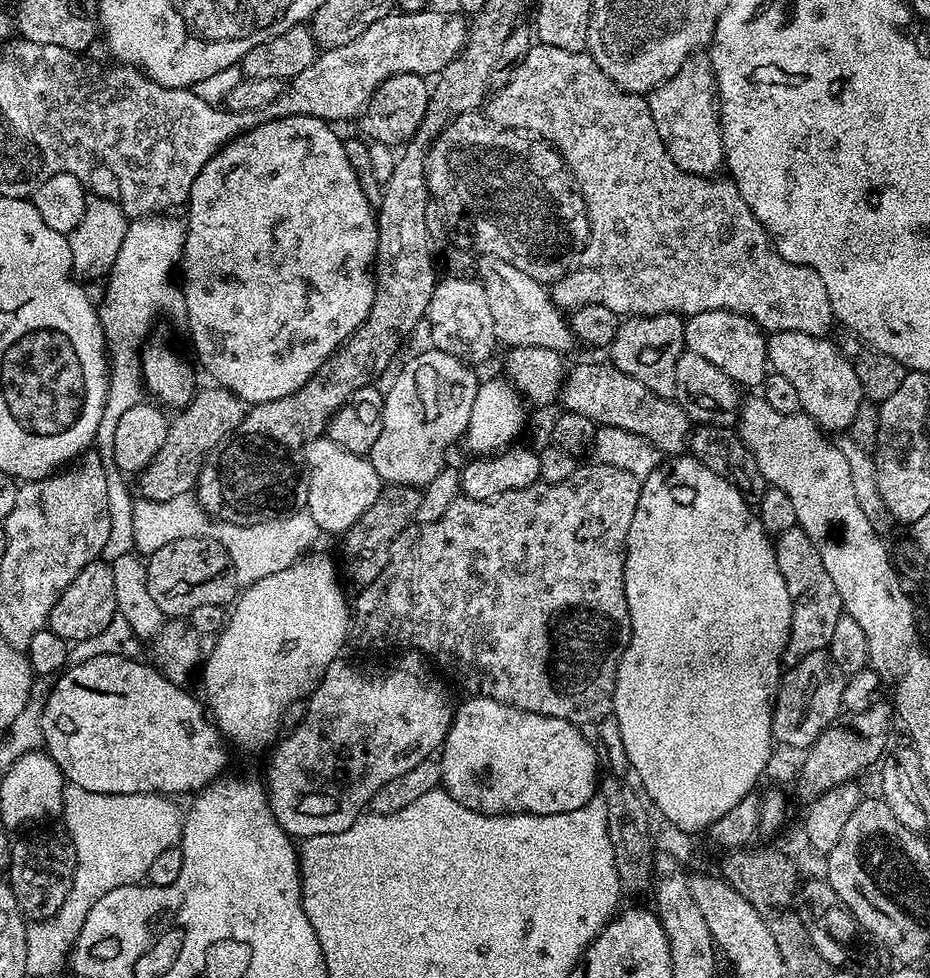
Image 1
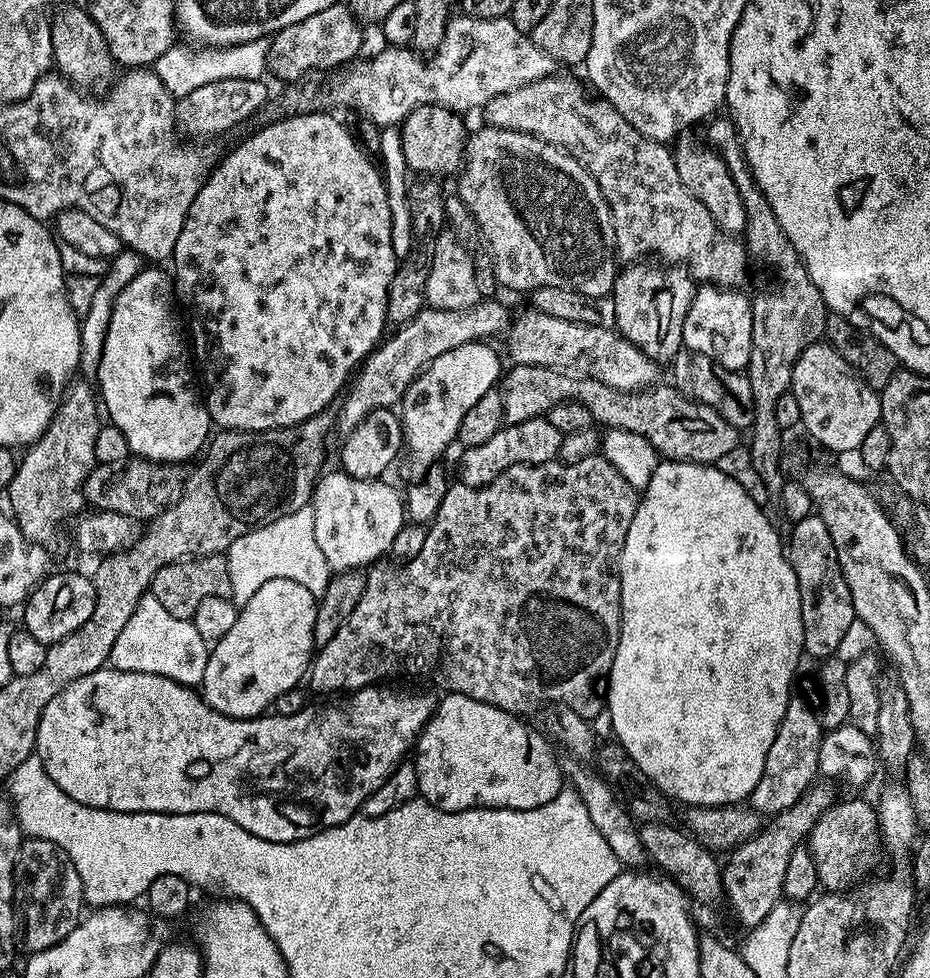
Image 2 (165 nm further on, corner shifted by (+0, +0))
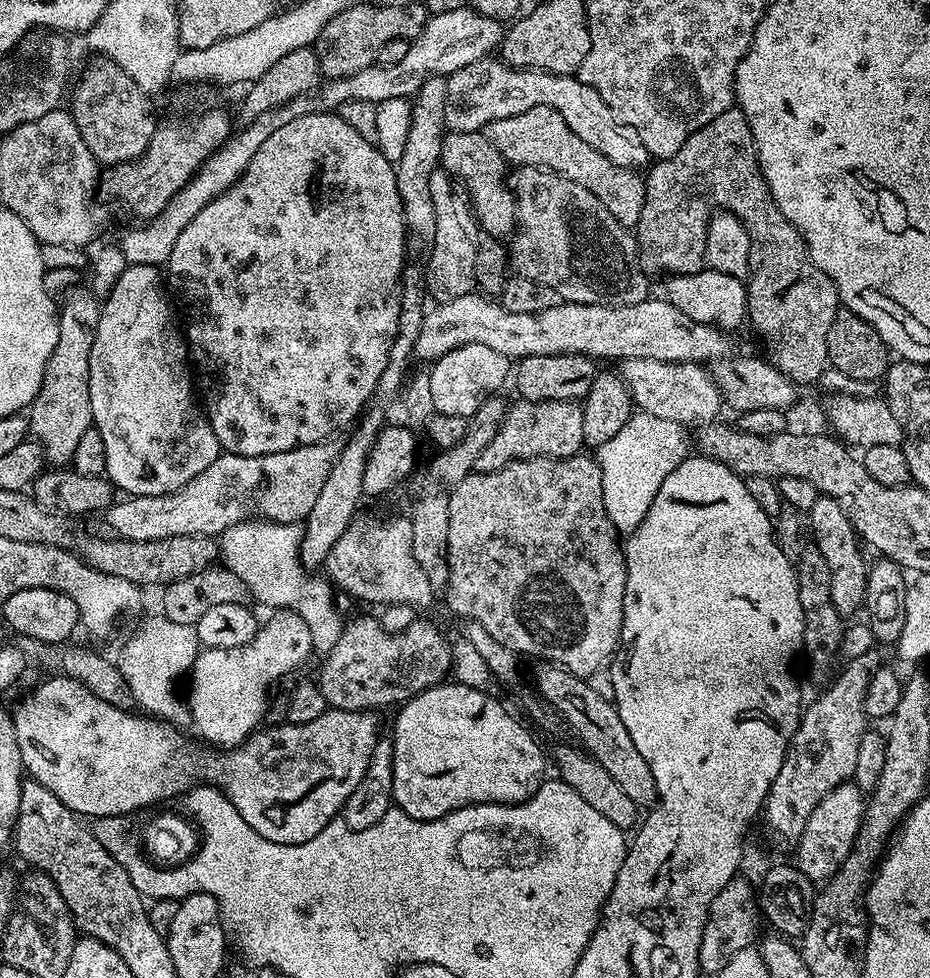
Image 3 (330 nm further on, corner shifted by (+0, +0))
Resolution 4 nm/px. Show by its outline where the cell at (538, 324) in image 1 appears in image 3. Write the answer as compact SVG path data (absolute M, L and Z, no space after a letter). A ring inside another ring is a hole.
M626 359L621 361L621 364L618 368L619 375L622 376L624 380L624 384L627 385L628 391L632 394L632 401L637 406L639 411L643 411L646 413L653 414L653 416L658 418L666 418L667 421L676 421L679 424L685 426L691 426L692 423L698 422L697 424L705 424L711 423L717 419L716 414L719 412L720 408L722 409L723 405L723 396L720 394L720 391L717 388L717 384L713 382L713 378L711 373L703 366L693 363L692 361L688 361L686 363L666 363L662 362L660 359Z

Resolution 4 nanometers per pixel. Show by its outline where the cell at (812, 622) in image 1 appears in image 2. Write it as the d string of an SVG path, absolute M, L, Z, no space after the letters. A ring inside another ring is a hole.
M819 514L797 520L791 527L792 537L787 537L786 555L798 578L798 590L802 598L805 653L809 657L835 657L852 624L857 623L857 618L854 602L850 598L850 586L846 586L846 578L834 550L834 538L830 538L830 530L826 530L826 522Z

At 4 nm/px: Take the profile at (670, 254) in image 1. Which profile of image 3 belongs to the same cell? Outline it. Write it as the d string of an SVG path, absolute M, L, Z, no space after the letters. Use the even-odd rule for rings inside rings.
M534 106L534 110L514 114L514 118L498 118L490 122L483 134L509 165L547 168L549 172L570 178L570 182L578 182L578 186L590 190L590 194L614 214L618 223L634 226L639 222L644 205L644 176L639 171L614 166L614 162L598 154L594 146L586 146L586 142L566 126L558 110L550 106Z

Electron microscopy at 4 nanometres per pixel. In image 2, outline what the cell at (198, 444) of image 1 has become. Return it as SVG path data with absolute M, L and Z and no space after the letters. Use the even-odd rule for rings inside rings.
M139 458L129 459L123 466L97 464L84 483L84 499L93 509L117 512L137 522L151 522L182 498L186 476L180 471L179 464L155 464Z

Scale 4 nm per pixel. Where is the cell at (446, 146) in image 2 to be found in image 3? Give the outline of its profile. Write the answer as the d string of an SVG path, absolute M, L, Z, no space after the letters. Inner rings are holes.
M448 132L444 138L440 168L452 177L453 181L472 188L470 207L475 215L477 225L492 236L511 237L517 227L516 195L512 193L509 177L504 176L506 162L494 146L479 132Z

